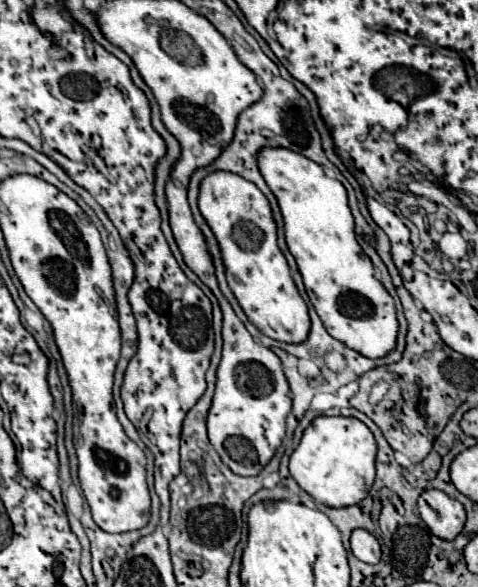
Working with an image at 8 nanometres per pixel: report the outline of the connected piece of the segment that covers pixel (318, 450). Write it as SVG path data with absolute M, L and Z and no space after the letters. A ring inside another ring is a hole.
M316 417L290 457L290 475L316 501L326 507L360 503L376 477L376 441L370 429L354 417Z

